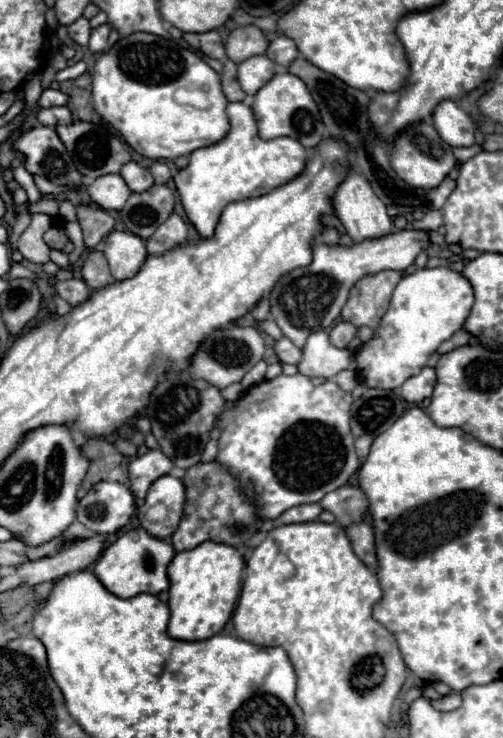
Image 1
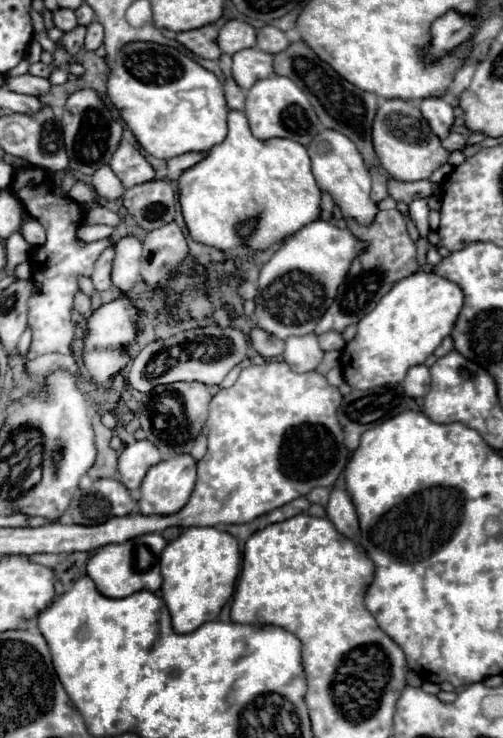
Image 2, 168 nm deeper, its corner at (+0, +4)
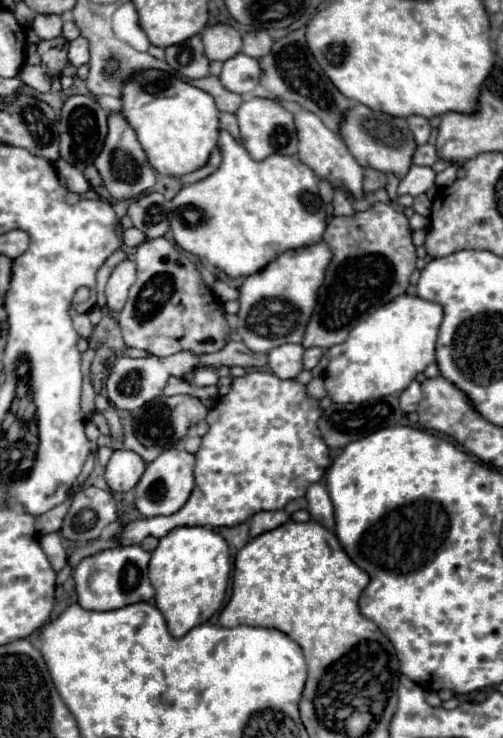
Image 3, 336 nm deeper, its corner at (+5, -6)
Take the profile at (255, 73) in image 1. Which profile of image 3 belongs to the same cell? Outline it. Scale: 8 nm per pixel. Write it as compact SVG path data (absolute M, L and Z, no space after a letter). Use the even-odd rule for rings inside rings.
M237 54L223 62L223 72L219 78L229 92L249 96L257 88L259 76L261 76L259 62L245 54Z

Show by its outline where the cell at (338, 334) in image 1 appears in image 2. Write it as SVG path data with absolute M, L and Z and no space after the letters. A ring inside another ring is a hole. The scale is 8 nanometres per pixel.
M326 332L326 334L318 336L318 342L320 342L320 348L324 352L340 350L344 346L344 340L342 340L342 334L340 332Z

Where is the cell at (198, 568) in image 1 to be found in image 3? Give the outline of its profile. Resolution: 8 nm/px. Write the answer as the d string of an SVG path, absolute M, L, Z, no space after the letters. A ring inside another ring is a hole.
M175 528L151 552L149 580L155 588L155 604L167 620L173 638L183 638L195 626L209 622L221 610L231 574L231 556L227 542L211 528Z

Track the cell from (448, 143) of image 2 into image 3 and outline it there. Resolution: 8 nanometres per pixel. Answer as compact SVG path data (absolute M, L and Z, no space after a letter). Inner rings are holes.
M433 144L419 146L415 156L413 156L413 162L419 166L433 166L437 160L439 160L439 154L437 154L437 148Z

